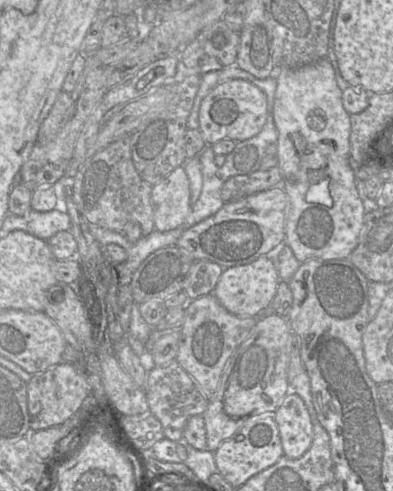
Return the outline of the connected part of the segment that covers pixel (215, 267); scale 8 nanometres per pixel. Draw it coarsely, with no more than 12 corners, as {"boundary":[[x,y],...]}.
{"boundary":[[217,263],[191,265],[183,291],[190,300],[213,293],[224,271]]}

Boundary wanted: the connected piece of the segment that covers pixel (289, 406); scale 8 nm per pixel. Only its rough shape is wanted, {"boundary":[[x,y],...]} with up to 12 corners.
{"boundary":[[290,391],[274,412],[284,456],[302,457],[311,416]]}

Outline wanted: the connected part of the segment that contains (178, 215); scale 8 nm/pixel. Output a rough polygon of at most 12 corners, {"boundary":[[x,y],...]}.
{"boundary":[[184,167],[152,186],[155,230],[182,225],[192,204]]}

